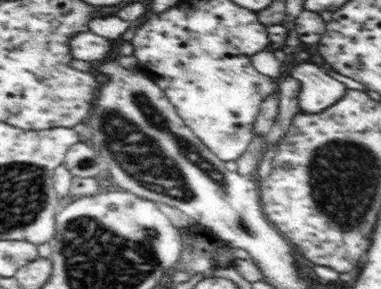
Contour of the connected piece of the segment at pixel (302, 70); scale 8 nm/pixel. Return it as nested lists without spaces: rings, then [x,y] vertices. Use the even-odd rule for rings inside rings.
[[[312,61],[298,64],[288,75],[292,75],[301,82],[298,98],[300,111],[303,112],[323,111],[332,106],[335,101],[339,101],[347,91],[343,83],[335,81],[323,67]]]

